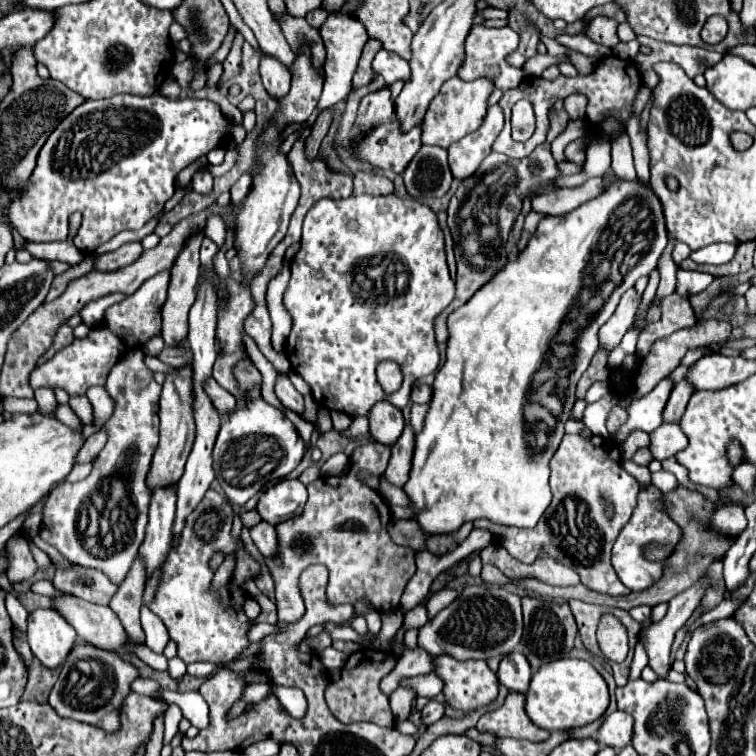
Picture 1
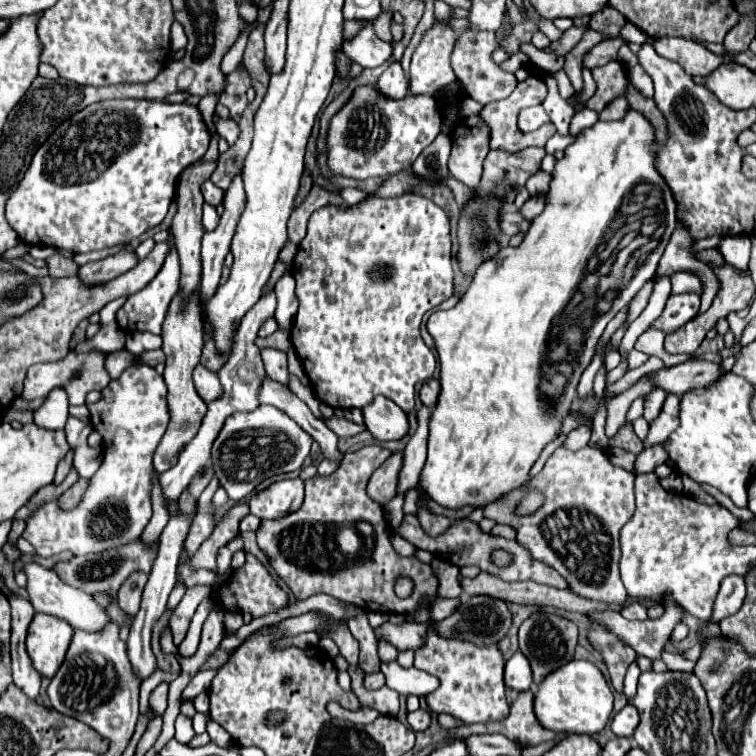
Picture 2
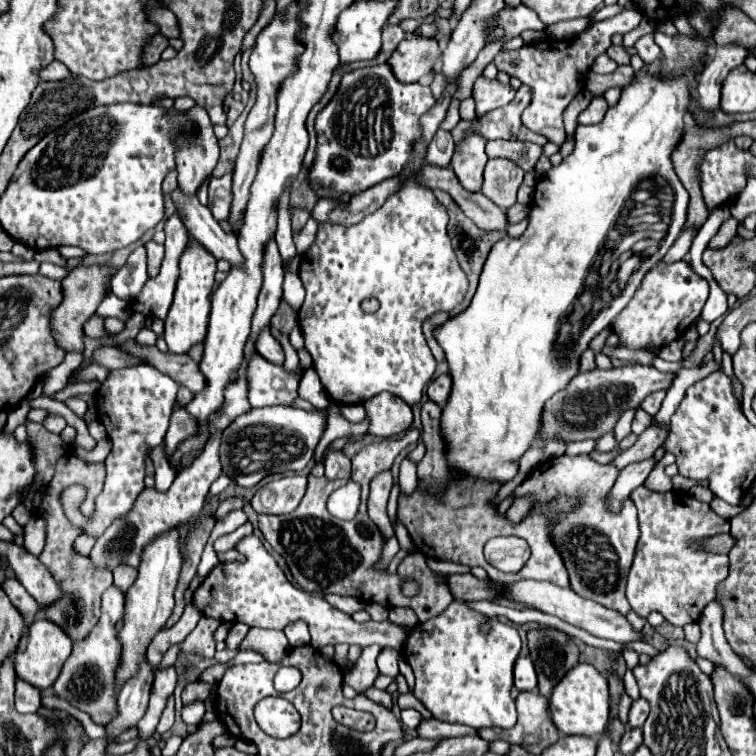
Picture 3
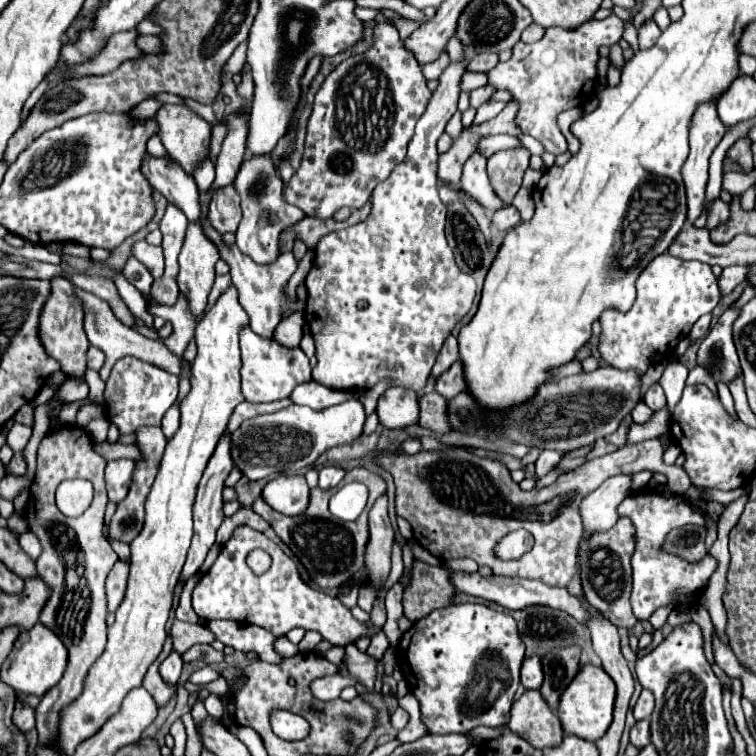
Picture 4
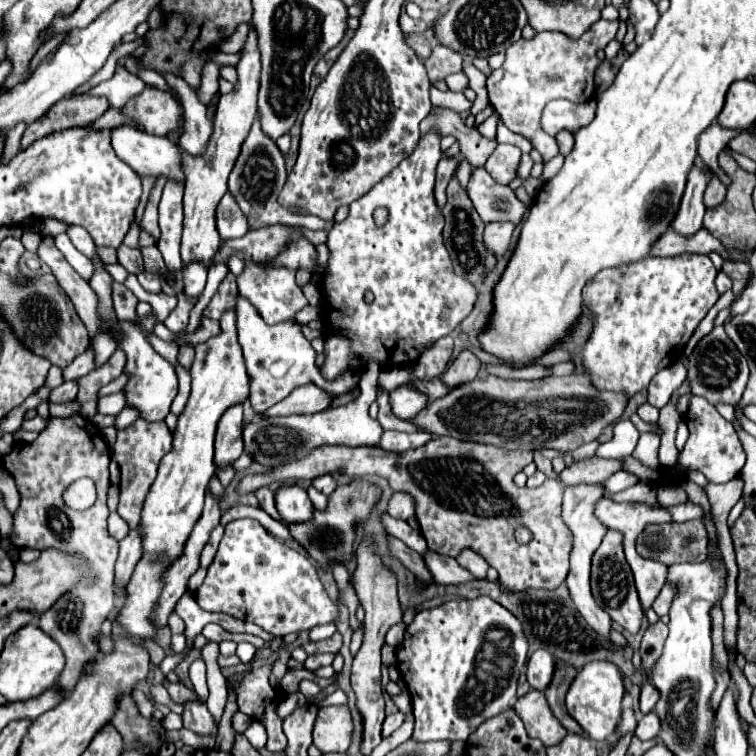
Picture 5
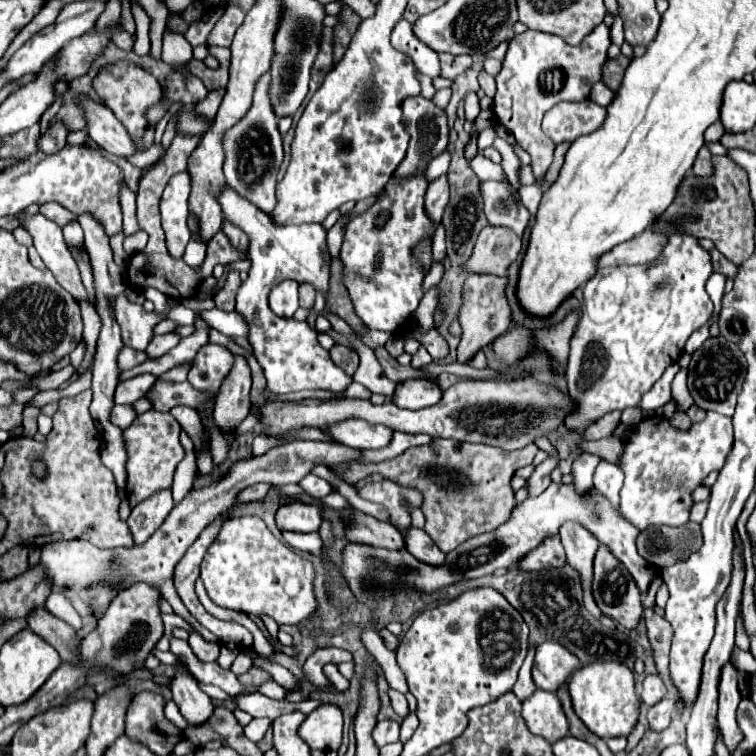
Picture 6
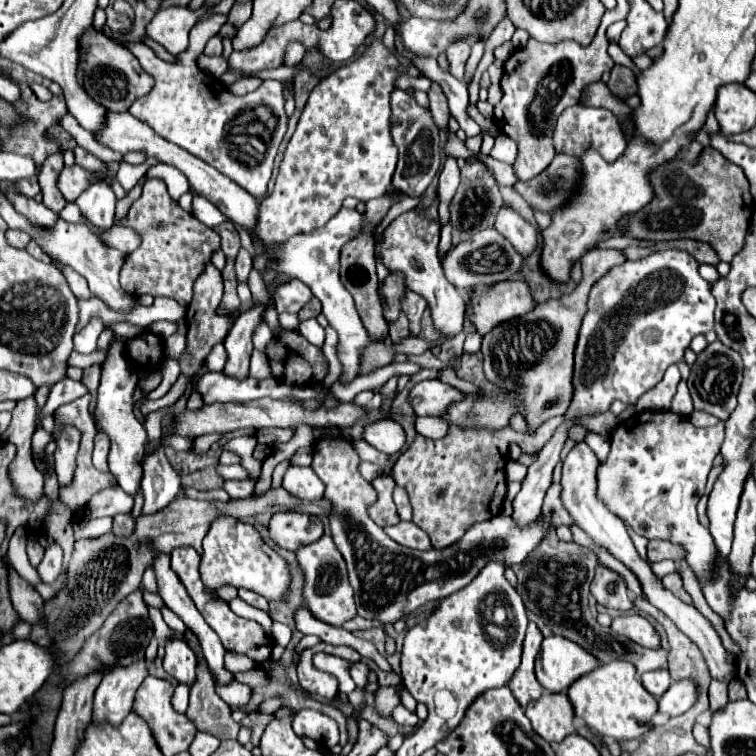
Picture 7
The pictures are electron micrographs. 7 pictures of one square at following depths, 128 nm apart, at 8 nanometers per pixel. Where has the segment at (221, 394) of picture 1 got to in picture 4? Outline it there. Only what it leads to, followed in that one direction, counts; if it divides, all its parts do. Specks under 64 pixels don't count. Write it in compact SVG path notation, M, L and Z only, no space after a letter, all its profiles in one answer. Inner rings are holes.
M74 288L74 290L76 290L76 294L80 296L80 300L82 300L82 304L84 304L84 330L86 330L86 334L88 334L88 340L90 340L92 346L100 348L100 350L106 354L106 364L104 364L99 371L99 375L104 382L107 381L110 375L112 364L114 364L118 358L124 358L124 356L140 358L140 360L150 362L150 364L154 364L154 366L158 366L158 368L162 368L162 370L166 370L166 372L170 372L170 374L176 374L176 376L182 374L182 360L180 360L176 354L172 354L172 352L164 346L162 340L146 338L146 336L134 332L132 328L124 326L124 324L114 316L114 312L112 312L112 308L110 308L110 304L108 304L106 300L98 298L98 296L90 294L90 292L84 292L84 290L80 290L80 288Z

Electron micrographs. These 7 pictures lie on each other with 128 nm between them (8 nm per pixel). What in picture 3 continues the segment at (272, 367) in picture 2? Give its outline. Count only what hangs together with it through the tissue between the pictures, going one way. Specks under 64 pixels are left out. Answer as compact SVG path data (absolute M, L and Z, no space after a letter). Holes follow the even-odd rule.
M266 328L264 332L260 332L260 336L256 340L256 350L258 350L258 354L262 358L266 358L272 364L282 364L284 362L282 346L280 346L280 342L276 338L272 338L270 328Z

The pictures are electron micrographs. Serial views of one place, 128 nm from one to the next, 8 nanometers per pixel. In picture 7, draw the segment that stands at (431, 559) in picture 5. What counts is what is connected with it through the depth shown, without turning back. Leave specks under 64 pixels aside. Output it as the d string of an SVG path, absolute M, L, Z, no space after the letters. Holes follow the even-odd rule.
M400 522L392 528L384 528L384 532L394 542L398 542L402 546L408 546L412 550L422 550L422 552L432 550L432 542L430 542L428 534L422 528L418 528L414 522Z

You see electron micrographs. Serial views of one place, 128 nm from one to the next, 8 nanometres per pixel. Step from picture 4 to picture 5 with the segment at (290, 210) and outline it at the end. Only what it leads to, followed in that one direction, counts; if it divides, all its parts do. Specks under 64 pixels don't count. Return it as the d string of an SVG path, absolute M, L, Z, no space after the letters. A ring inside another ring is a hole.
M254 120L250 136L246 138L242 152L240 152L240 158L230 174L230 180L228 180L228 190L232 192L236 202L240 204L242 212L246 214L250 230L258 230L258 228L266 228L266 226L274 226L274 224L310 226L312 230L330 230L334 226L334 222L320 220L318 216L306 216L306 214L298 214L298 212L290 212L290 210L282 208L276 198L278 198L284 182L286 182L284 156L278 150L278 146L272 140L268 140L268 136L264 136L260 122ZM258 154L262 154L266 158L258 158Z

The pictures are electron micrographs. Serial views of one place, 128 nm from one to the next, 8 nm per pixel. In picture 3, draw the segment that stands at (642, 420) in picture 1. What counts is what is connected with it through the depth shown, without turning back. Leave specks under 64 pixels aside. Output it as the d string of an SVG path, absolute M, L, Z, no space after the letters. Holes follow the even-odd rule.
M654 392L654 394L650 394L650 396L644 398L644 402L640 404L640 408L644 412L648 412L650 416L656 416L656 412L660 410L660 404L662 404L664 396L666 396L666 392Z

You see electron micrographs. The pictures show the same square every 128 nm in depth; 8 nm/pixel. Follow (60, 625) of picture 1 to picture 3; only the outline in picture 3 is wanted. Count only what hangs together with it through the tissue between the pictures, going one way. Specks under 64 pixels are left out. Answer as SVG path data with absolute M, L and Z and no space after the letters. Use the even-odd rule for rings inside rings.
M36 618L32 622L30 630L20 638L20 644L14 652L16 676L20 676L20 678L28 680L30 684L36 684L36 688L44 690L44 688L52 686L54 680L58 678L60 668L64 666L64 662L70 656L70 650L72 650L72 640L60 626L56 626L48 618Z

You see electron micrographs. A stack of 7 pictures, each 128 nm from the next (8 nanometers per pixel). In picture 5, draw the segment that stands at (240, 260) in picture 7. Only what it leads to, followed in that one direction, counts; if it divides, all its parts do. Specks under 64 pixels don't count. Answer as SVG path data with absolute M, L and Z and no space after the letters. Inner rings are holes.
M226 192L224 198L220 200L220 204L216 206L216 228L218 228L222 240L240 238L248 232L246 216L242 214L240 206L236 204L236 200L230 192Z

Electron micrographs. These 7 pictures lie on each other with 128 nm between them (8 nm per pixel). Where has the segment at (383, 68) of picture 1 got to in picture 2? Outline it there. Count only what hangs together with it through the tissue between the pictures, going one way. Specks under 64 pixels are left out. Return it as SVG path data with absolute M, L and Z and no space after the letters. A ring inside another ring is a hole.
M368 22L364 30L344 46L344 52L362 68L376 68L390 60L392 44L382 42L372 30L372 22Z

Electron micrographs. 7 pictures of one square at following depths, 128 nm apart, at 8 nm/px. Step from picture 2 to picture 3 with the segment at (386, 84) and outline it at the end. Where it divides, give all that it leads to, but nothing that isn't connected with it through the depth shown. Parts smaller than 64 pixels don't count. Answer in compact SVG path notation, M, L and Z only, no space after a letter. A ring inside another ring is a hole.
M412 34L398 44L388 64L398 82L412 84L432 72L438 54L440 54L440 48L434 38Z

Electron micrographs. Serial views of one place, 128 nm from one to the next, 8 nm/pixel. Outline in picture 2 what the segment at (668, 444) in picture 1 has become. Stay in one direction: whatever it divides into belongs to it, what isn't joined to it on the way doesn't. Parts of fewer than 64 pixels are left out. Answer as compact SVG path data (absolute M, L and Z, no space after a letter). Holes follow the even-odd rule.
M666 442L654 444L650 448L644 448L644 452L636 458L636 466L634 466L634 474L644 474L644 472L652 472L656 466L664 464L668 460L668 452L664 448Z

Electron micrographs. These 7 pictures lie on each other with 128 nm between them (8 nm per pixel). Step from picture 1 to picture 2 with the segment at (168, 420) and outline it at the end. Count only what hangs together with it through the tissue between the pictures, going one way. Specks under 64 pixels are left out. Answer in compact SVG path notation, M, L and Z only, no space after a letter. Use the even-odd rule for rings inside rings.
M194 292L194 296L190 298L190 302L186 306L182 306L182 294L178 294L176 300L172 300L166 322L164 322L162 338L164 338L162 350L168 356L166 370L164 370L164 382L168 386L170 422L168 422L166 434L162 436L162 440L156 448L156 454L154 454L154 468L160 474L170 470L176 464L180 452L196 436L196 432L202 424L202 418L206 414L206 402L198 396L194 382L192 382L192 370L200 362L200 352L202 352L202 344L204 344L204 324L202 324L202 310L198 304L198 292Z

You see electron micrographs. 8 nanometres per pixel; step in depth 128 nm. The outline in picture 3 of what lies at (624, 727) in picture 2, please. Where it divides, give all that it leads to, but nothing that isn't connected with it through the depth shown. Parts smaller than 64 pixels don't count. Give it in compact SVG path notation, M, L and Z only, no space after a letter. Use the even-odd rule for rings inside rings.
M642 698L634 700L630 706L630 712L628 712L628 726L630 728L642 728L646 718L648 718L648 712L650 712L650 708L648 708L646 700L642 700Z

